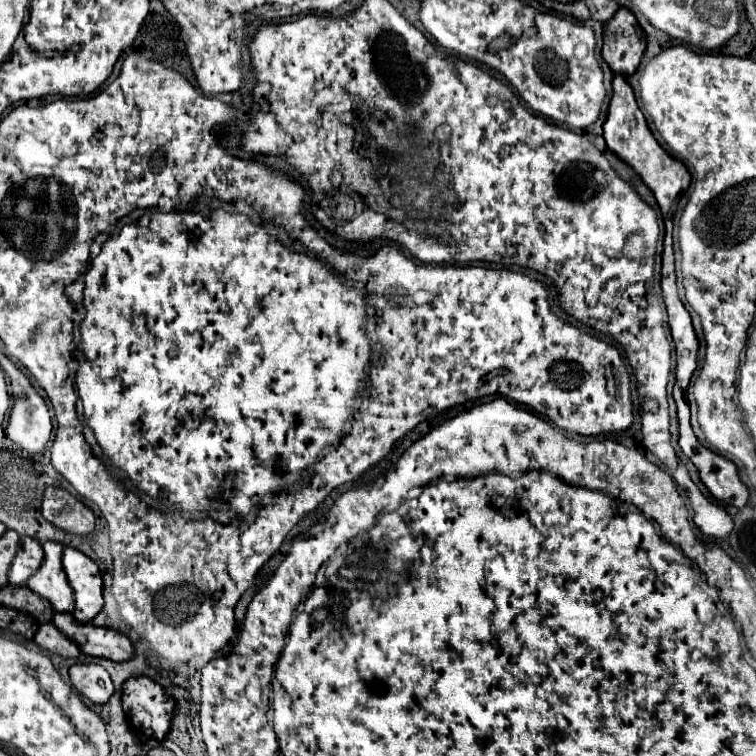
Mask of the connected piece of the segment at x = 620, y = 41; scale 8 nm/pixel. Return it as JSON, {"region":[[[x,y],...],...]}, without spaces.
{"region":[[[621,7],[609,23],[603,23],[603,59],[613,73],[631,75],[637,71],[645,51],[645,33],[635,15]]]}

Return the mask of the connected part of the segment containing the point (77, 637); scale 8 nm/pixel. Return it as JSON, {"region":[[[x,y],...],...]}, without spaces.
{"region":[[[55,613],[53,623],[71,641],[75,641],[85,655],[105,657],[113,661],[129,661],[135,653],[133,643],[127,635],[113,629],[95,627],[91,623],[79,623],[71,613]]]}

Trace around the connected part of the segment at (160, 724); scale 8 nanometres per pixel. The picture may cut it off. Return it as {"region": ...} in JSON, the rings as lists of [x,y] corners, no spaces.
{"region":[[[131,677],[123,683],[123,711],[135,729],[151,739],[165,739],[171,727],[175,701],[149,677]]]}

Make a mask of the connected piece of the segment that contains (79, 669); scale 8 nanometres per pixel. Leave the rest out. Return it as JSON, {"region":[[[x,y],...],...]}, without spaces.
{"region":[[[77,663],[69,669],[69,679],[73,687],[93,703],[107,703],[113,695],[113,681],[107,669],[101,665]]]}

